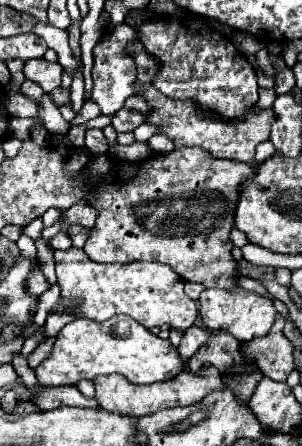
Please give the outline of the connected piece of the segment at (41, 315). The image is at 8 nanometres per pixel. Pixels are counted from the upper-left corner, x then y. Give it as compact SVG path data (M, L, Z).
M53 284L53 288L49 288L43 296L39 296L39 306L37 306L37 312L35 312L35 318L33 318L33 322L39 328L45 324L47 316L51 314L51 308L59 302L59 292L61 292L59 284Z

